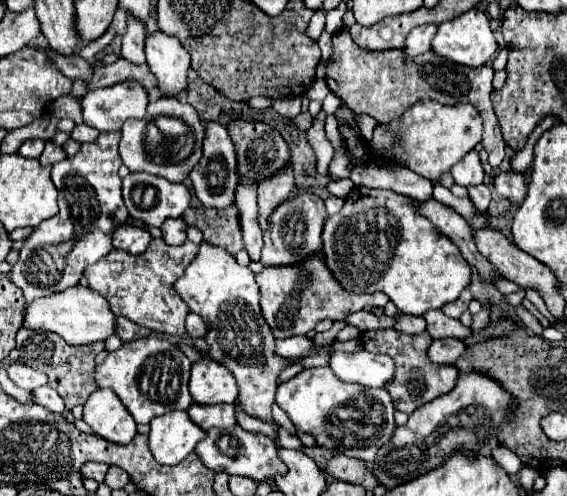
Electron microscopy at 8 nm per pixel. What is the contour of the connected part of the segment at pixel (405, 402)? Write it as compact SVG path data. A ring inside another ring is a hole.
M392 327L370 329L370 331L364 331L360 335L360 341L362 341L366 351L384 353L384 355L394 359L396 371L394 371L394 377L392 377L390 385L386 385L386 391L390 393L390 397L394 401L394 407L398 411L406 413L406 415L412 415L416 409L420 409L428 401L452 391L454 385L456 385L458 369L454 369L454 365L436 365L436 363L430 361L428 347L432 345L432 337L428 333L406 335L406 333L400 333Z

